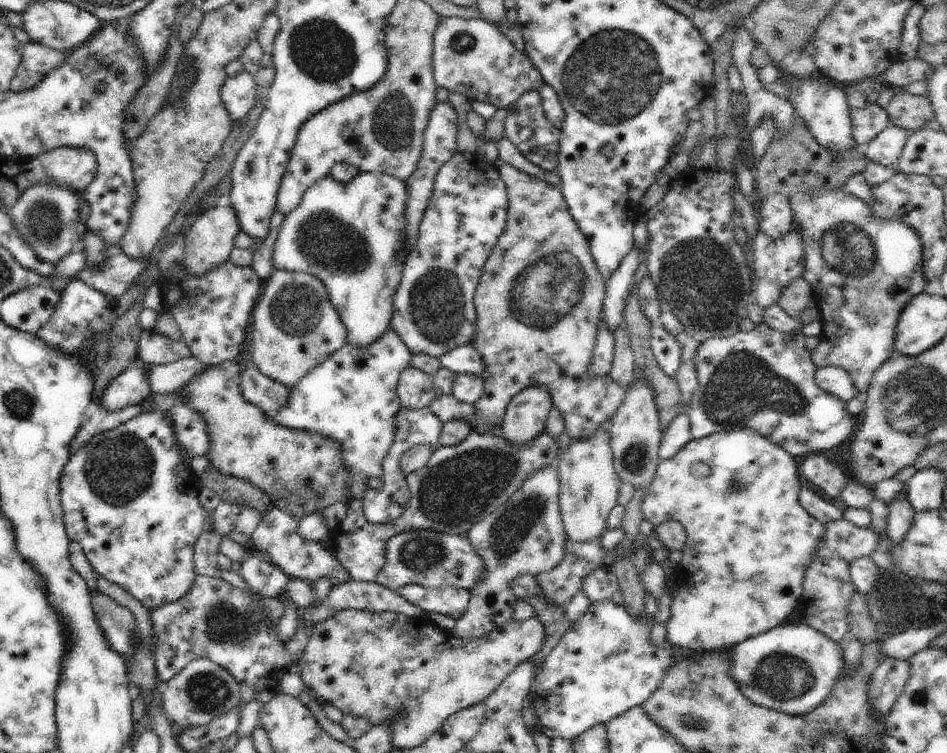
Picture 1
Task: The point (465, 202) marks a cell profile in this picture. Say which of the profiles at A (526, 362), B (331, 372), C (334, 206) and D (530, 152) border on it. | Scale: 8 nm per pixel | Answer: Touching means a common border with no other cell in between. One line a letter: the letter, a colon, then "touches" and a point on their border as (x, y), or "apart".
A: touches (492, 248)
B: touches (401, 340)
C: touches (396, 288)
D: apart

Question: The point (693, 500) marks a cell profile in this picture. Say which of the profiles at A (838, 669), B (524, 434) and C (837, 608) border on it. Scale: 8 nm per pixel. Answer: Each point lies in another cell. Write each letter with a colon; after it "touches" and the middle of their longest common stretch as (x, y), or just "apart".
A: touches (751, 636)
B: apart
C: touches (807, 566)

